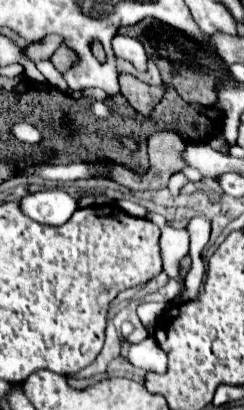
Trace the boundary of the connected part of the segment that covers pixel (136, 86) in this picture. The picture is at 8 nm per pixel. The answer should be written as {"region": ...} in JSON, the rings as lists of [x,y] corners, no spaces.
{"region":[[[128,73],[119,75],[119,84],[122,95],[146,118],[150,118],[154,106],[164,96],[164,86],[156,88],[156,86],[144,84],[144,82],[140,82],[138,78]]]}

